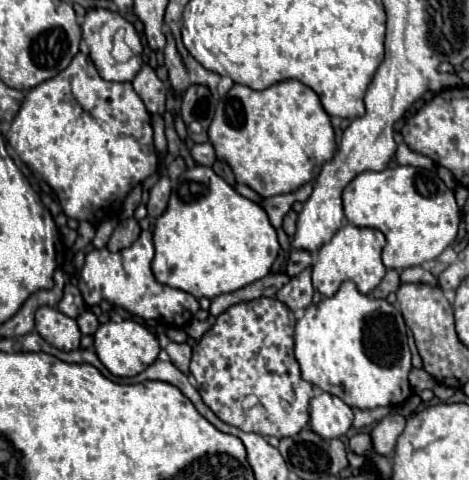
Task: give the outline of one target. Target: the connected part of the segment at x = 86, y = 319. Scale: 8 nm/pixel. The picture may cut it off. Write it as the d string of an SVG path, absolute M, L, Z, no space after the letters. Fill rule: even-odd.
M85 310L85 314L81 314L77 318L77 324L79 324L83 334L93 334L99 328L99 322L97 322L97 318L95 318L95 314L91 310Z

